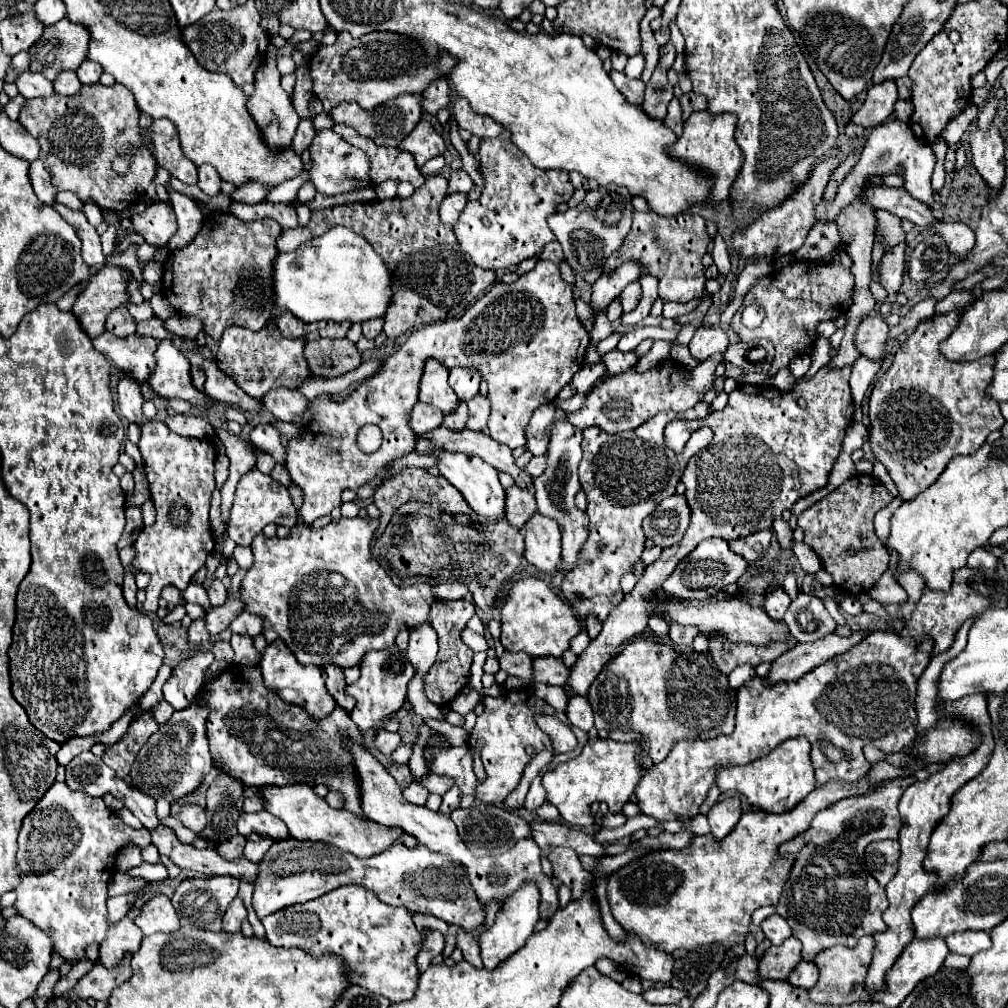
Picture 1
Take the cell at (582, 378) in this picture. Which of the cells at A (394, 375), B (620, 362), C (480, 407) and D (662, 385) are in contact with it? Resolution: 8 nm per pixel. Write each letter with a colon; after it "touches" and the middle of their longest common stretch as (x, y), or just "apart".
A: touches (576, 373)
B: touches (604, 366)
C: apart
D: touches (592, 388)

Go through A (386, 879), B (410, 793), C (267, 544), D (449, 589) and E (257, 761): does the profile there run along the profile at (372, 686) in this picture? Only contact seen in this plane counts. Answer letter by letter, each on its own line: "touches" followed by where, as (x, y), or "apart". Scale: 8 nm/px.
A: apart
B: apart
C: touches (375, 649)
D: apart
E: touches (354, 722)

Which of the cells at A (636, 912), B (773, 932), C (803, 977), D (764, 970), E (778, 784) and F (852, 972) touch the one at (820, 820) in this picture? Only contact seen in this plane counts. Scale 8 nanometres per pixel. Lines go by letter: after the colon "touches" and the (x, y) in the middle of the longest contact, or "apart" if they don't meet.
A: touches (804, 831)
B: touches (786, 921)
C: touches (807, 960)
D: touches (799, 944)
E: apart
F: touches (842, 945)

